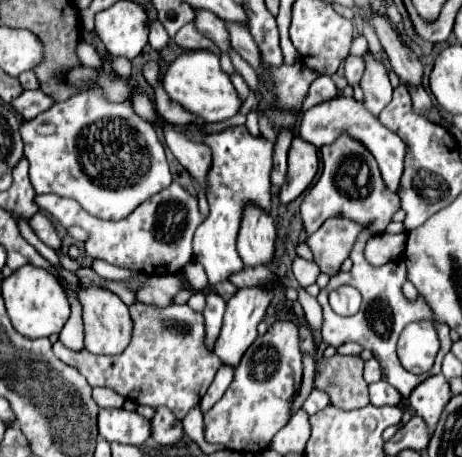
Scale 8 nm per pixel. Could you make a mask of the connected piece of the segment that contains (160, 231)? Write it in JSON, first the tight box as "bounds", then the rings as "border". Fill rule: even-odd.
{"bounds":[35,183,203,275],"border":[[[171,183],[167,189],[143,201],[127,219],[121,221],[97,219],[87,213],[77,201],[59,195],[37,195],[35,203],[39,205],[39,209],[51,213],[63,227],[79,225],[89,231],[91,237],[85,243],[85,251],[91,257],[103,259],[117,267],[137,269],[145,275],[179,273],[191,261],[191,239],[195,229],[203,221],[197,207],[197,199],[177,183]]]}

